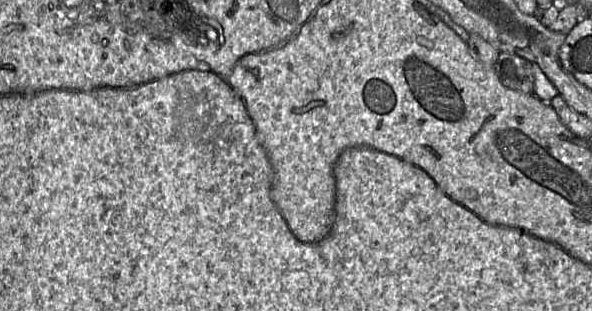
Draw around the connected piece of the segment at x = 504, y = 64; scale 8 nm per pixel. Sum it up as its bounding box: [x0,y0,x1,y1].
[493,52,534,94]

